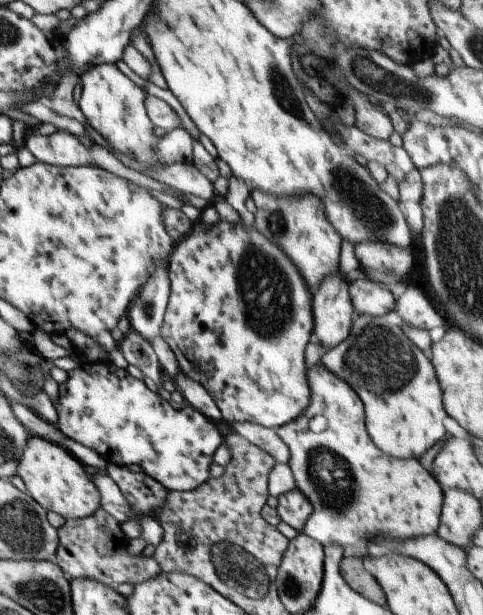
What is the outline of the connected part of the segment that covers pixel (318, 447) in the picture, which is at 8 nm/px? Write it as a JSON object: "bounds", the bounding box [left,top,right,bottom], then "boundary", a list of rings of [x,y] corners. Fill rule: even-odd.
{"bounds":[276,362,443,556],"boundary":[[[320,362],[307,369],[311,398],[302,416],[276,429],[281,440],[289,447],[291,456],[288,465],[295,484],[313,507],[304,529],[300,532],[323,546],[340,544],[343,549],[352,547],[361,556],[368,555],[368,545],[386,536],[391,540],[410,540],[436,532],[441,520],[443,490],[433,475],[416,458],[395,458],[385,454],[370,439],[365,426],[363,401],[356,390],[341,377],[326,369]],[[324,417],[326,429],[312,431],[310,419]]]}

